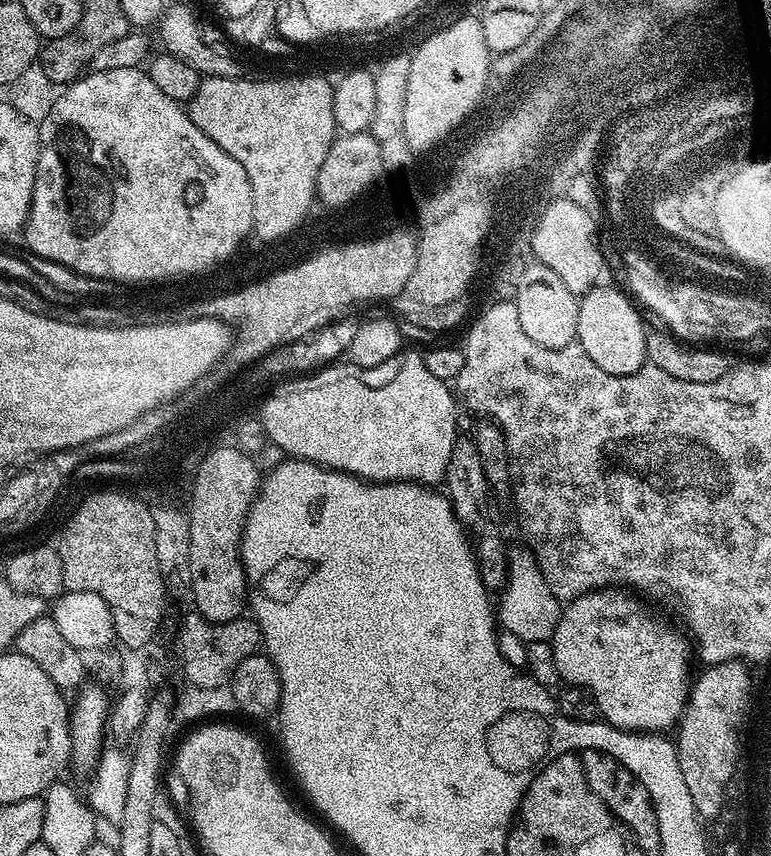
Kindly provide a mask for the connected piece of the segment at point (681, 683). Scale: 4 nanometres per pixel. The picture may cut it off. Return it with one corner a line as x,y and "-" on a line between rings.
601,588
599,592
587,592
585,596
579,596
576,600
567,601
560,613
560,621
554,630
550,647
552,647
552,660
556,663
556,672
565,681
565,685
573,688
585,688
594,698
601,717
615,728
621,728
627,732
646,732
649,734
664,734
677,727
680,715
684,712
684,706
688,703
690,691
690,675
688,676
688,652
690,656
690,640
679,627
671,628
664,620
651,616
636,600
635,595
619,588

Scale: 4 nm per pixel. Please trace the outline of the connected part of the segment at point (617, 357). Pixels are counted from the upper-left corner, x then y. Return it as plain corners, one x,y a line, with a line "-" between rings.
597,286
585,292
579,297
580,309
578,310
578,326
576,327
576,340
590,354
594,366
602,366
606,374
625,376
634,374
646,364
646,327
644,320
640,317
641,309
621,289
603,288

